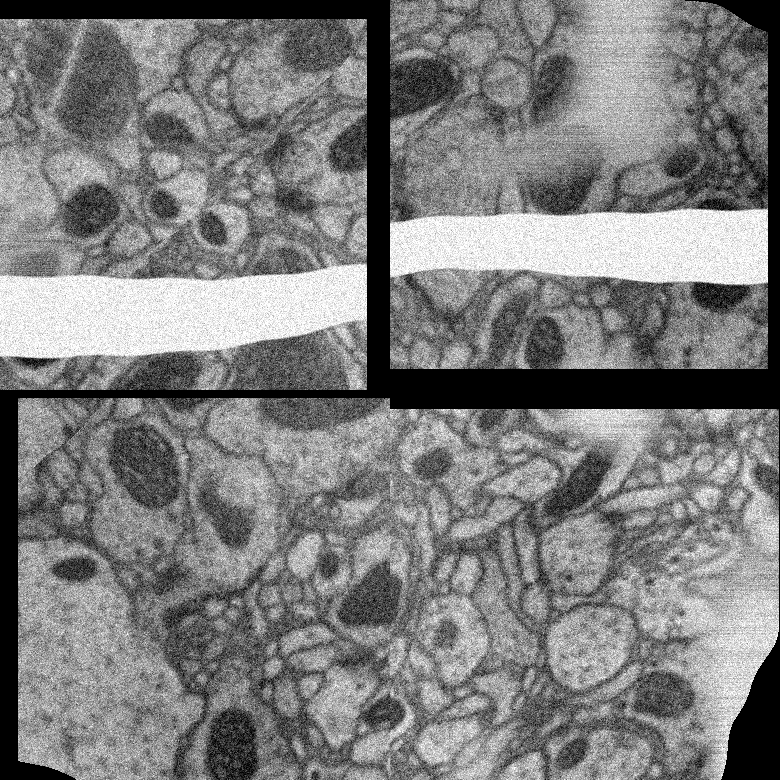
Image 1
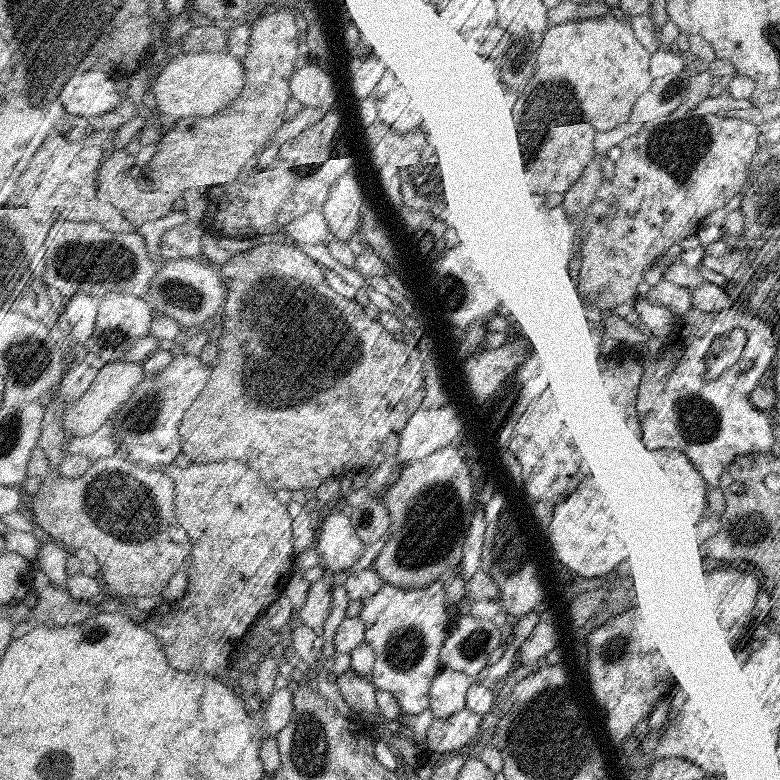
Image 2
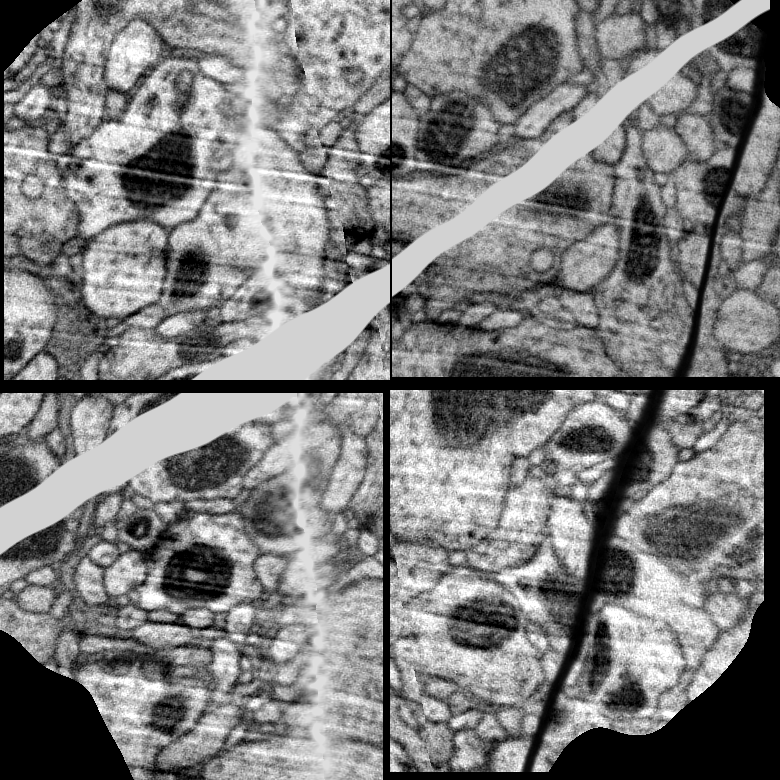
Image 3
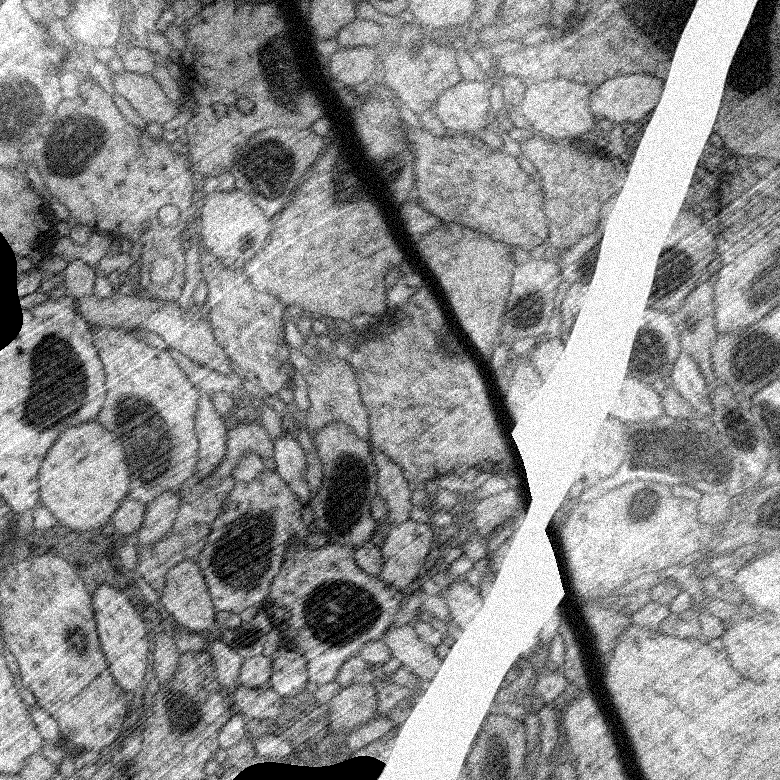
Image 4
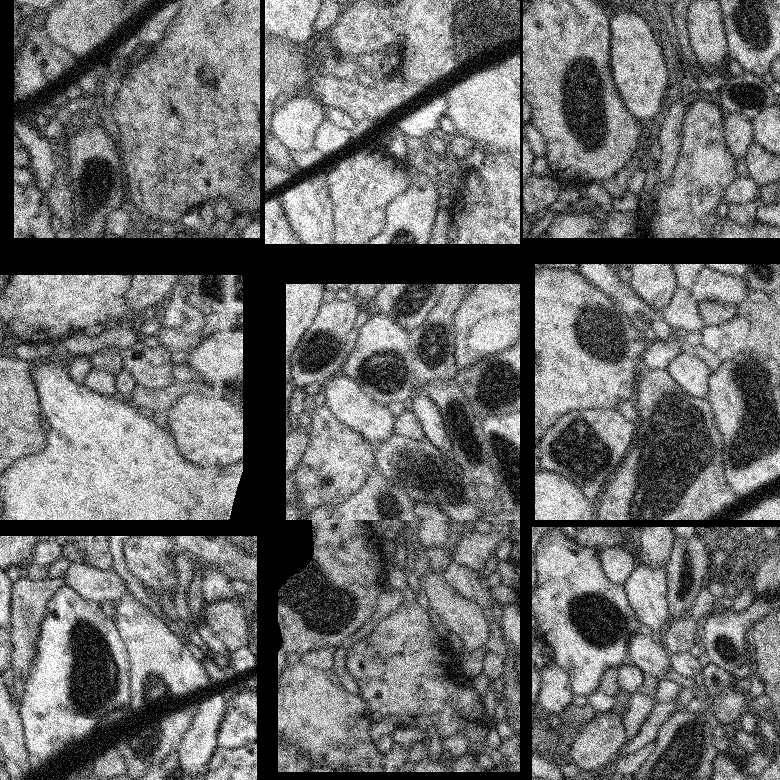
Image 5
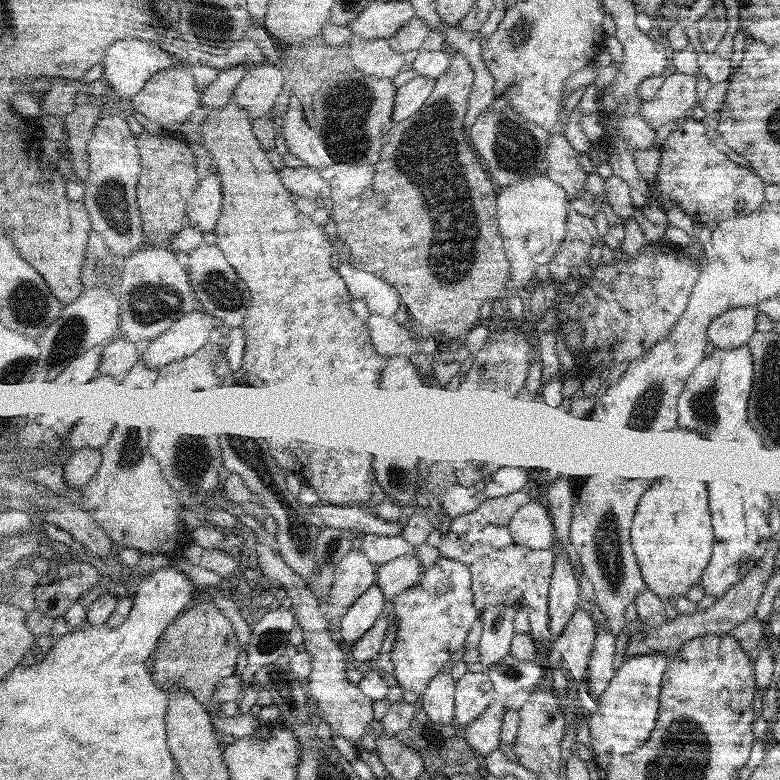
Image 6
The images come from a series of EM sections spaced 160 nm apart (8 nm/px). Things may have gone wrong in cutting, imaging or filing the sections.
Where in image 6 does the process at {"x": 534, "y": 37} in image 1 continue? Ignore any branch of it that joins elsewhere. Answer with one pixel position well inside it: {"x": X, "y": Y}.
{"x": 376, "y": 20}

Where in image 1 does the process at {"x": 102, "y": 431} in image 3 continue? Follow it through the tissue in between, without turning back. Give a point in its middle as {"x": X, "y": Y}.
{"x": 436, "y": 744}

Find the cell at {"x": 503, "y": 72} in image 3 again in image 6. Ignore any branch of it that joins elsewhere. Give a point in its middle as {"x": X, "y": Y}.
{"x": 541, "y": 42}

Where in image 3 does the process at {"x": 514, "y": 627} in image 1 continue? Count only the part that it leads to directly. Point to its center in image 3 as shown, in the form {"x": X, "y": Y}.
{"x": 139, "y": 356}

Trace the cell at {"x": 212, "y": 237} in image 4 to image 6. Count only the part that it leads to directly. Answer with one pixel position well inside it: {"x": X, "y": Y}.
{"x": 531, "y": 214}

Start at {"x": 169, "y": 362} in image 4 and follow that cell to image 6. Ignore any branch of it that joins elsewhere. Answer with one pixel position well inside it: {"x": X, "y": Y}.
{"x": 776, "y": 251}

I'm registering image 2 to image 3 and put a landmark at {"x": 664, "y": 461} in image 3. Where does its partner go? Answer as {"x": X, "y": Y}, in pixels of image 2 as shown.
{"x": 59, "y": 236}

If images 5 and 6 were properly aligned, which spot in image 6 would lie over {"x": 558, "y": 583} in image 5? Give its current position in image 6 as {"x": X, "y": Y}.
{"x": 449, "y": 598}

